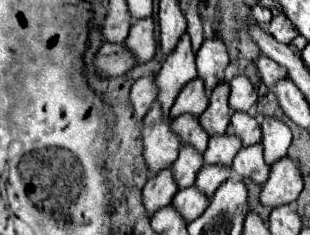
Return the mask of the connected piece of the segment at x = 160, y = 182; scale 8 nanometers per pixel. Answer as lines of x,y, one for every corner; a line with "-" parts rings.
165,168
157,176
151,176
147,184
143,186
143,206
147,214
155,214
159,208
165,208
171,204
173,194
177,194
177,186
173,182
171,170

